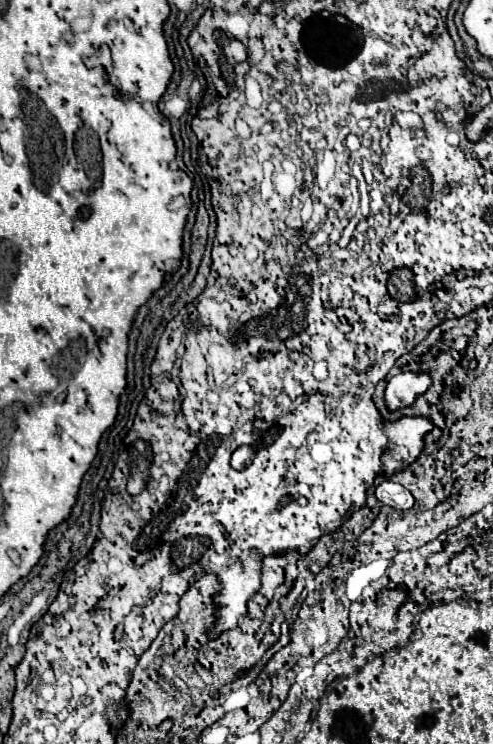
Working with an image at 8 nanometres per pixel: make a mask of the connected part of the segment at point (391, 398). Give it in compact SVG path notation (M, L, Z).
M399 373L389 379L389 385L385 389L385 403L391 411L407 407L425 393L431 385L431 379L427 373Z

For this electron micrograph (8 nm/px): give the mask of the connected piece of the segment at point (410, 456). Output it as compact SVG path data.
M399 417L397 421L387 421L387 453L395 453L389 467L393 473L395 465L399 471L409 467L423 451L425 435L433 431L433 421L429 417Z

